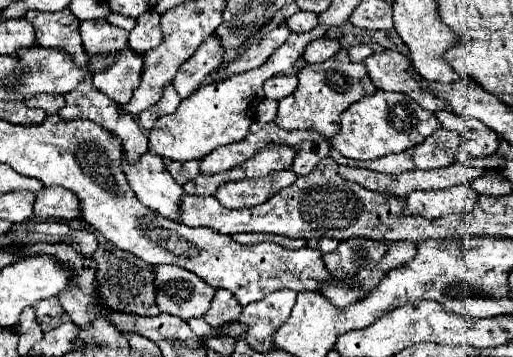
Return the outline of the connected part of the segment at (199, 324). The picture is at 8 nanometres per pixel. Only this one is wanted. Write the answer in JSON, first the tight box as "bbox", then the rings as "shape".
{"bbox":[187,317,215,337],"shape":[[[199,317],[199,319],[193,319],[193,321],[187,321],[187,325],[191,327],[191,331],[193,331],[197,337],[203,337],[203,335],[211,335],[211,333],[215,331],[215,327],[207,325],[203,317]]]}

